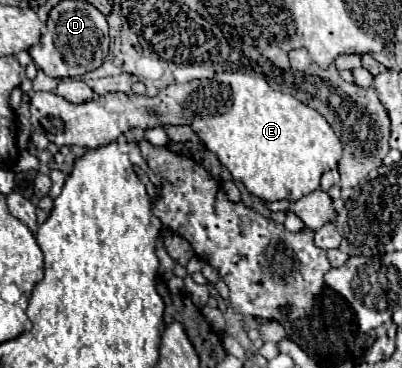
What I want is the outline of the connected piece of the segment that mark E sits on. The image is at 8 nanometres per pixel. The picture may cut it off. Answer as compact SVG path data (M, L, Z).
M222 72L222 80L192 80L186 84L176 84L164 88L158 96L126 96L112 92L100 98L94 98L84 104L72 104L54 92L36 92L30 100L32 126L56 146L84 146L98 148L116 141L121 134L133 128L154 128L166 124L190 124L198 138L206 144L210 152L218 156L222 166L230 170L234 180L240 180L250 194L274 202L274 200L298 200L320 186L320 176L326 170L332 170L342 156L342 142L326 122L326 118L302 104L290 94L276 92L268 86L264 78L256 78L244 72Z

